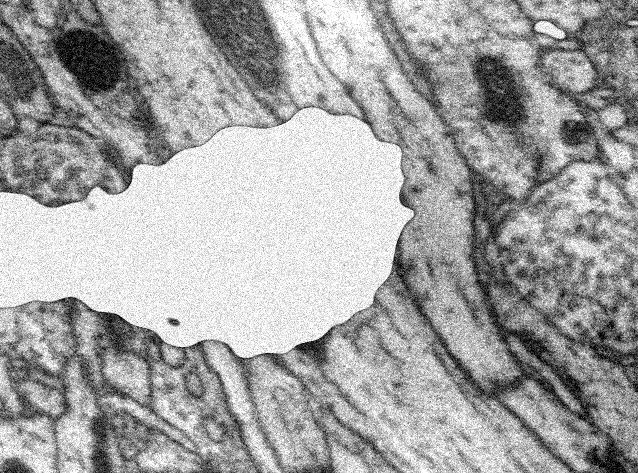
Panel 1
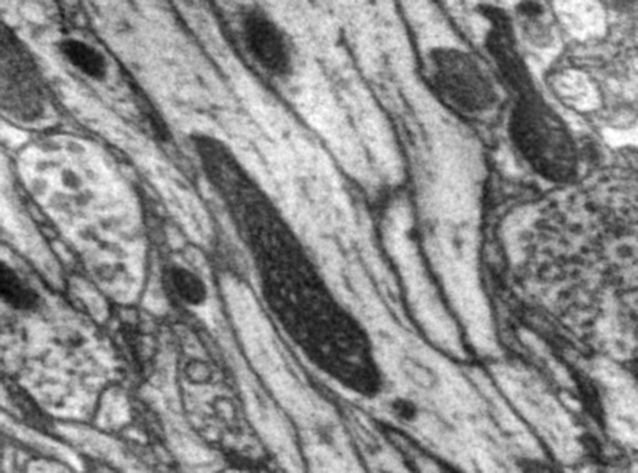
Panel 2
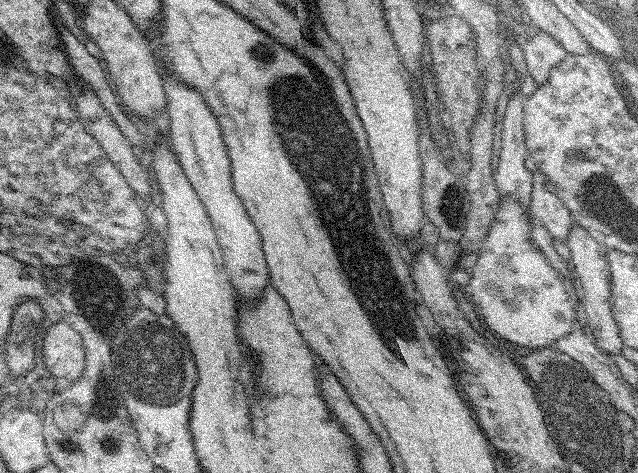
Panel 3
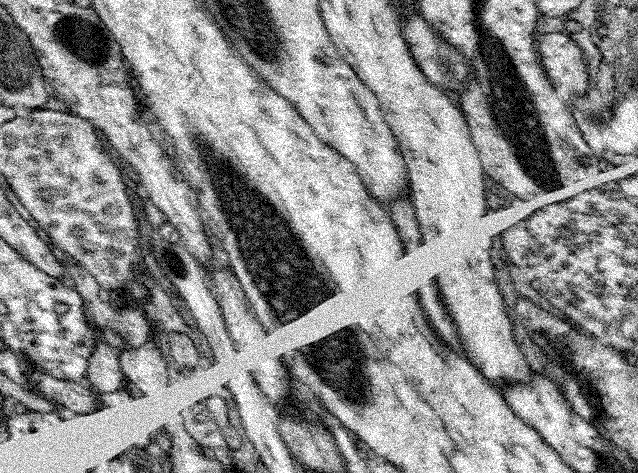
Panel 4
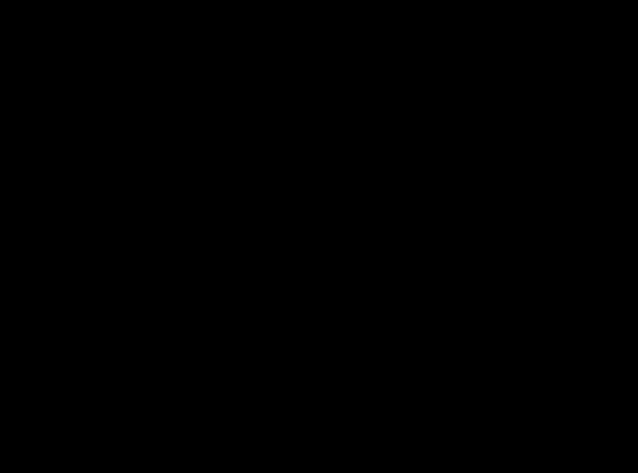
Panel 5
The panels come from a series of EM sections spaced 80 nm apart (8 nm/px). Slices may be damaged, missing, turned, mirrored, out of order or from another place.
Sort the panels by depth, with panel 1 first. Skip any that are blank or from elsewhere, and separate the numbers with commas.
1, 4, 2, 3

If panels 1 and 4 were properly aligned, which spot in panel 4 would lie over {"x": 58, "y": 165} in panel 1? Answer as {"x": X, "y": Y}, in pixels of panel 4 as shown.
{"x": 37, "y": 144}

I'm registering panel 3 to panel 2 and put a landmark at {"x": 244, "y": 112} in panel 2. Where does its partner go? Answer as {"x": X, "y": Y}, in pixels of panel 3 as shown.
{"x": 389, "y": 397}

